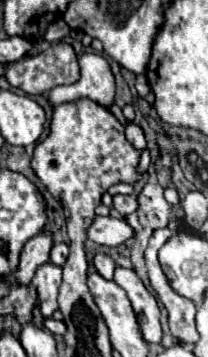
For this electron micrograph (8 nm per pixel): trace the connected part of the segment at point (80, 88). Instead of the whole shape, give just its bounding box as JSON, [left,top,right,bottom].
[48,53,114,107]

